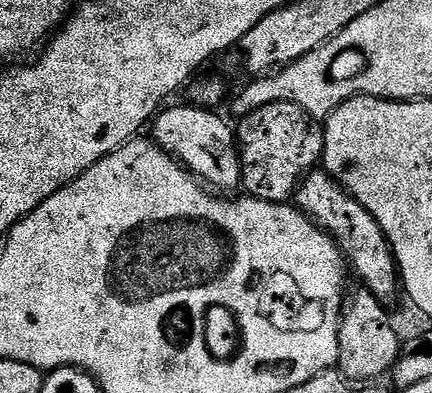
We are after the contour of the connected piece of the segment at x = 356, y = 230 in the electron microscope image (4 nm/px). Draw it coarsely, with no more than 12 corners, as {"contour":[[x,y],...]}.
{"contour":[[317,168],[294,202],[378,301],[401,285],[378,220]]}

